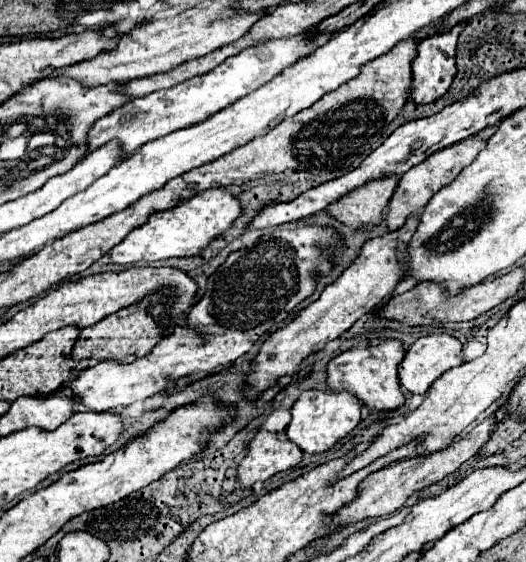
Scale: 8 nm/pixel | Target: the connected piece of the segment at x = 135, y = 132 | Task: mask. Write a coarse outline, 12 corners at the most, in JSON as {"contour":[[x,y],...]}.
{"contour":[[314,32],[258,42],[210,74],[100,118],[88,148],[132,154],[200,124],[310,56]]}

